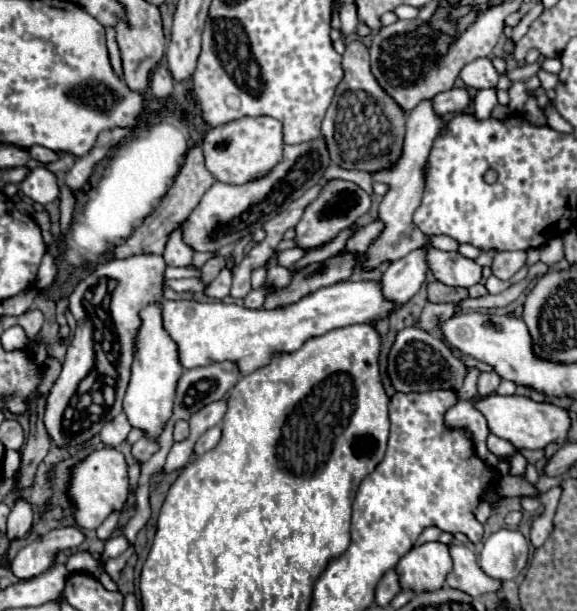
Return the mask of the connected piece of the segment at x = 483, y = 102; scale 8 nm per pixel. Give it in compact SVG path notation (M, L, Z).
M485 88L479 90L477 96L473 98L473 108L475 108L475 116L477 118L489 118L493 108L497 106L497 90L495 88Z

